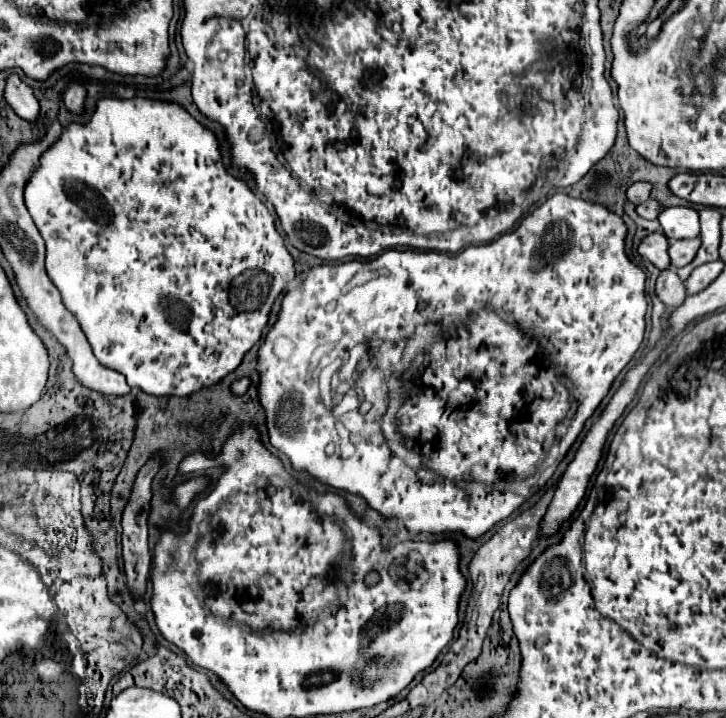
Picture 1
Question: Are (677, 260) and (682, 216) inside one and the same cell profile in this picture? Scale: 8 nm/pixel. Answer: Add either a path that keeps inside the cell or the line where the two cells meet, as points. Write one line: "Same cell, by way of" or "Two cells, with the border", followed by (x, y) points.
Two cells, with the border (670, 242), (674, 242), (674, 240), (692, 239), (695, 237), (700, 237)

